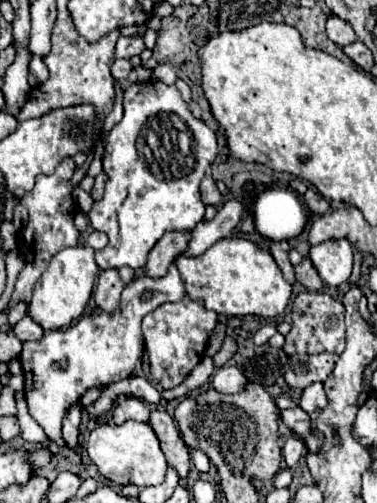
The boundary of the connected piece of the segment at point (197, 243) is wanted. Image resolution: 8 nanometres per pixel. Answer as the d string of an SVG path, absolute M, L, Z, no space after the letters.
M236 199L226 201L212 221L202 221L198 223L198 227L194 227L192 241L184 251L184 255L202 255L208 247L228 237L240 219L242 219L242 203Z

